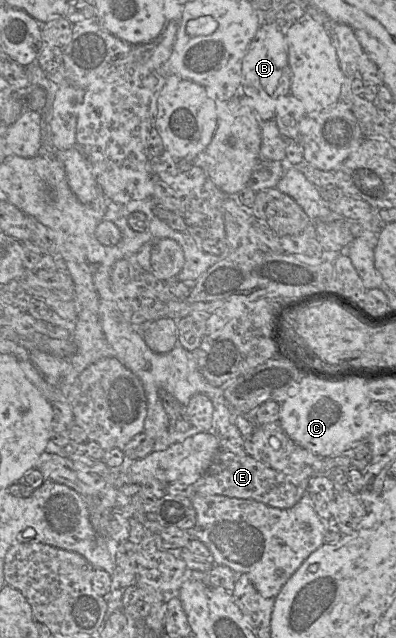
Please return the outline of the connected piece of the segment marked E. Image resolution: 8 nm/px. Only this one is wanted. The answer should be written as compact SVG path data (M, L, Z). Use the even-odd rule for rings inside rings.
M219 449L211 464L195 484L195 493L223 495L238 499L252 499L274 508L291 508L305 494L314 476L313 466L305 466L301 472L281 472L248 455L242 450Z

